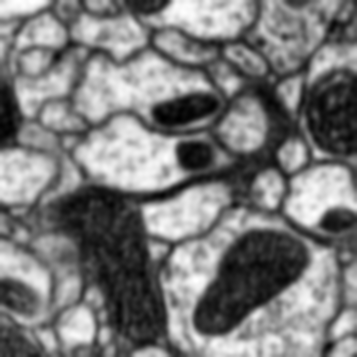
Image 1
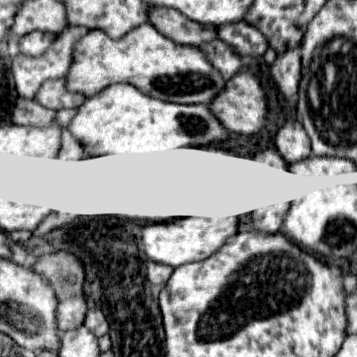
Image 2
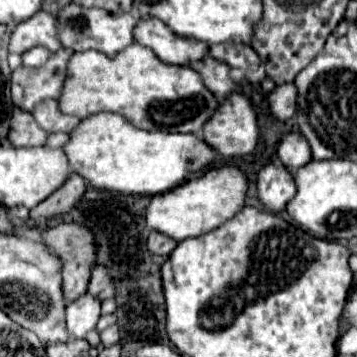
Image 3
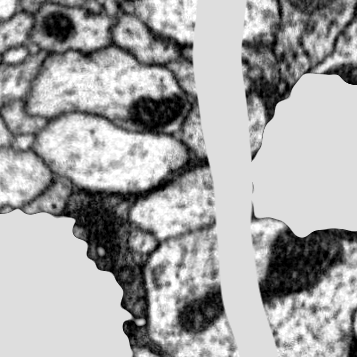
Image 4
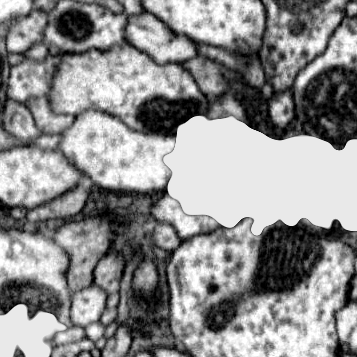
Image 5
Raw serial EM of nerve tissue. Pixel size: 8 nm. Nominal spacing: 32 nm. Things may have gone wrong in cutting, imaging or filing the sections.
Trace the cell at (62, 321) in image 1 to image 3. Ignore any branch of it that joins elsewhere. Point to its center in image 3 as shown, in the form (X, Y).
(82, 316)

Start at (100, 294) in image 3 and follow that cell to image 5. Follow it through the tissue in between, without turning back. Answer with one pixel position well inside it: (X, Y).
(108, 275)

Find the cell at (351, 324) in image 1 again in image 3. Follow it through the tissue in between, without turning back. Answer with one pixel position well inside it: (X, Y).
(353, 315)

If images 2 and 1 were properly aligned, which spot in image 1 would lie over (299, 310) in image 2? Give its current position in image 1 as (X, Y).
(298, 282)

